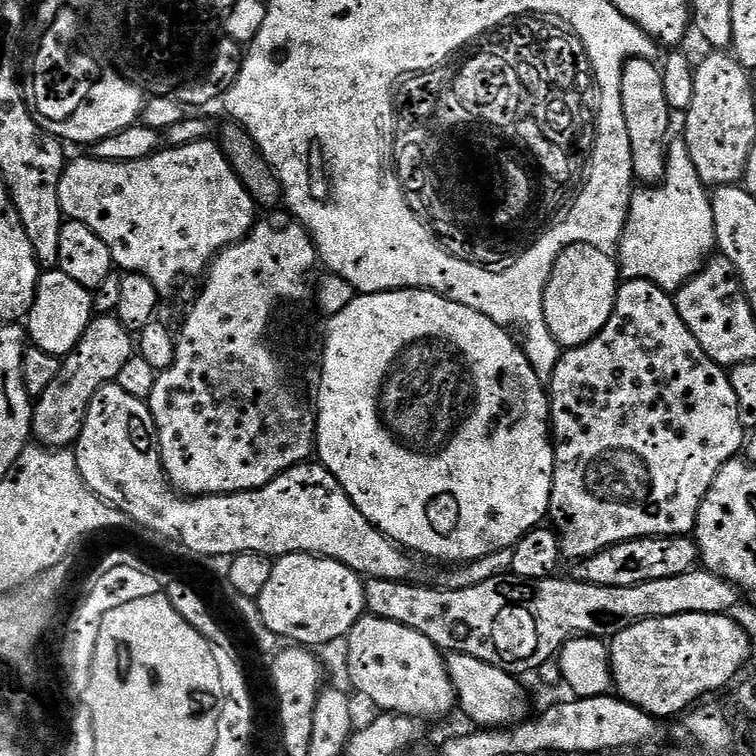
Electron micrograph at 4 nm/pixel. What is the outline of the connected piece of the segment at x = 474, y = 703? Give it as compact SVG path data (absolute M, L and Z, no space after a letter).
M461 652L451 653L447 657L447 662L459 711L464 711L476 723L473 725L491 730L519 724L520 721L529 719L528 696L513 673L502 670L498 666L490 666L490 662L470 658Z

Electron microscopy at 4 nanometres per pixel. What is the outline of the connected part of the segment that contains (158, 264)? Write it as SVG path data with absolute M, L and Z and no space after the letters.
M215 139L190 142L190 146L165 147L138 162L87 159L69 159L65 163L58 186L58 202L65 217L90 226L90 230L106 242L112 263L121 273L137 272L150 278L161 294L168 294L180 276L203 273L223 248L244 239L252 231L252 225L257 223L256 204L250 194L246 194Z

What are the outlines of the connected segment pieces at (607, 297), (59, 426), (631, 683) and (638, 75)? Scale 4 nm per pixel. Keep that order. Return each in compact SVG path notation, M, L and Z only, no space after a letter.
M575 244L554 262L554 270L547 273L542 284L542 299L546 326L560 343L561 349L577 348L594 338L610 322L610 314L616 305L616 291L622 277L617 261L611 255L589 244Z
M100 314L86 326L86 334L74 346L69 356L63 357L58 378L50 382L40 396L35 397L32 406L31 439L39 447L71 449L82 434L86 410L94 394L104 384L111 384L118 378L122 365L130 362L134 355L134 336L122 322L112 314Z
M674 614L670 618L640 620L611 637L612 688L615 695L638 706L647 716L679 717L699 701L699 696L726 687L743 670L748 660L748 639L750 634L728 614Z
M628 60L626 66L622 70L622 111L624 117L626 117L626 127L630 134L630 154L632 155L632 161L634 162L634 177L641 185L649 186L656 185L660 183L664 176L664 171L666 170L667 158L666 154L668 152L668 145L670 141L670 134L668 134L668 127L672 124L672 119L674 119L674 113L672 108L666 102L666 90L662 90L662 74L660 73L660 68L657 67L655 63L651 60Z

